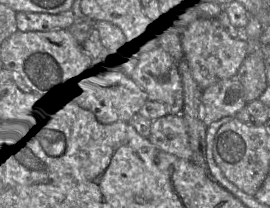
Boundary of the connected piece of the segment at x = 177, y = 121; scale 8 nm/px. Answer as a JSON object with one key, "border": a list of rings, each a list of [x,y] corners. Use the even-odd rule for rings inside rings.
{"border":[[[167,114],[153,121],[148,139],[166,153],[184,160],[192,159],[187,127],[181,114]]]}

